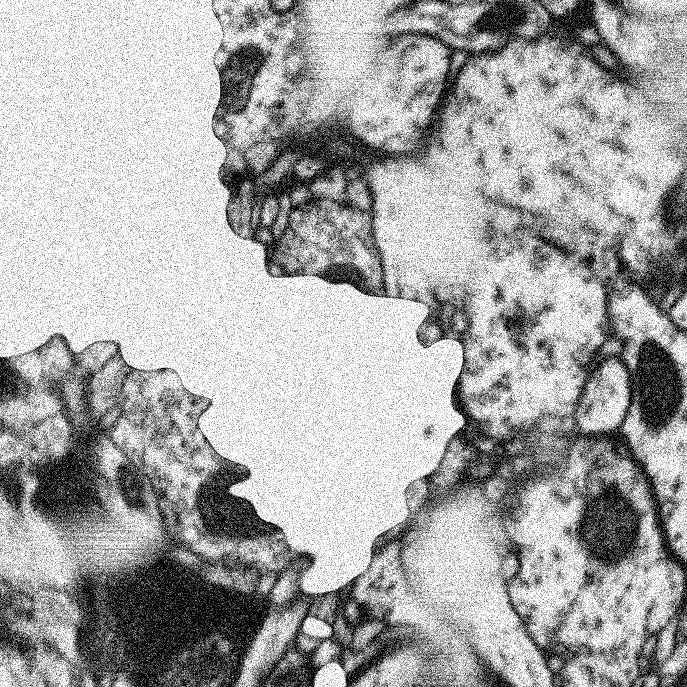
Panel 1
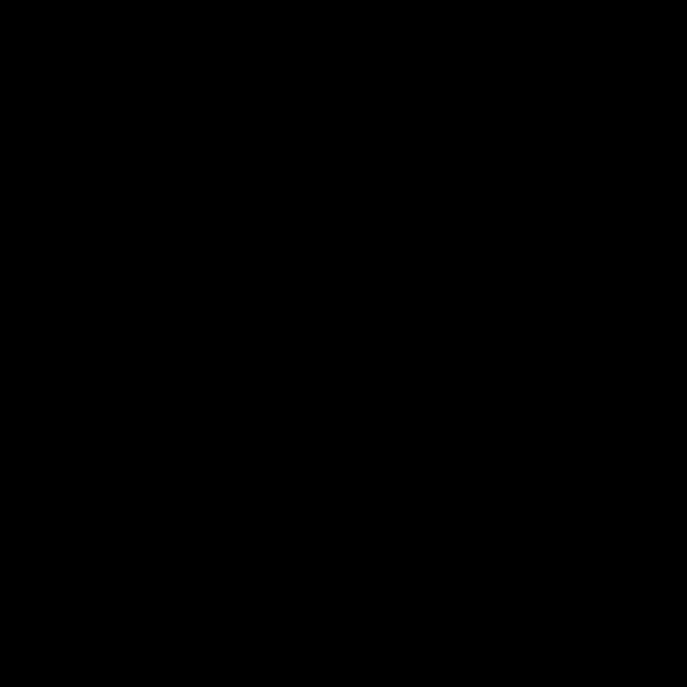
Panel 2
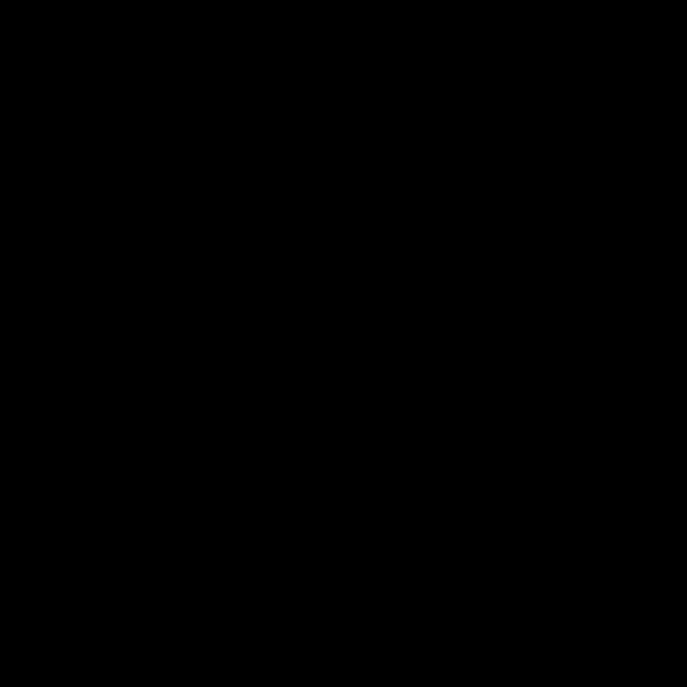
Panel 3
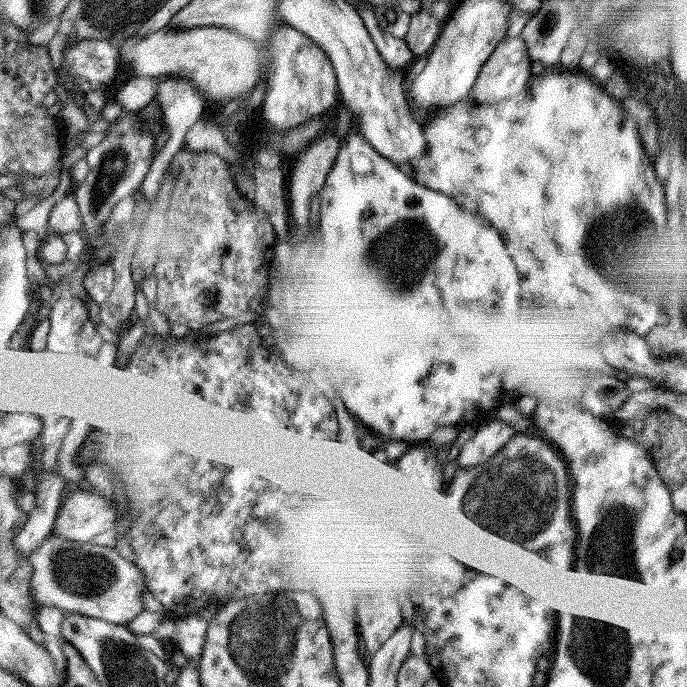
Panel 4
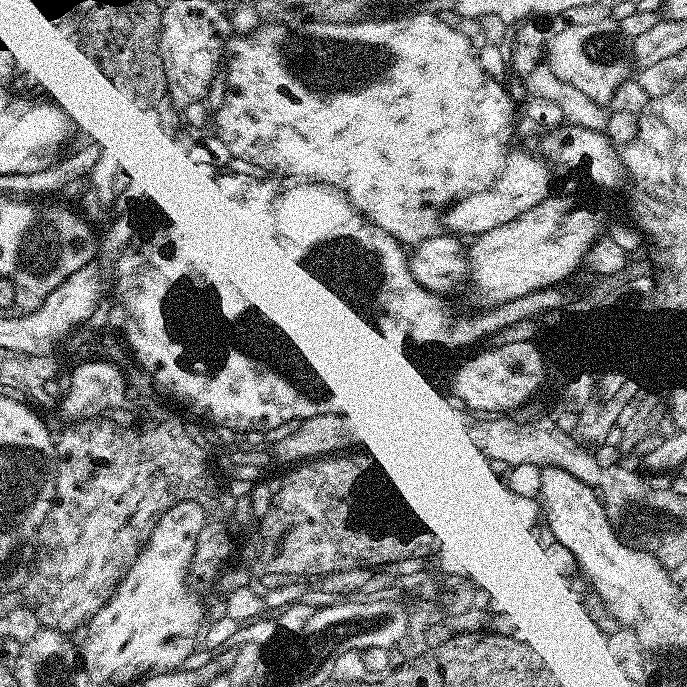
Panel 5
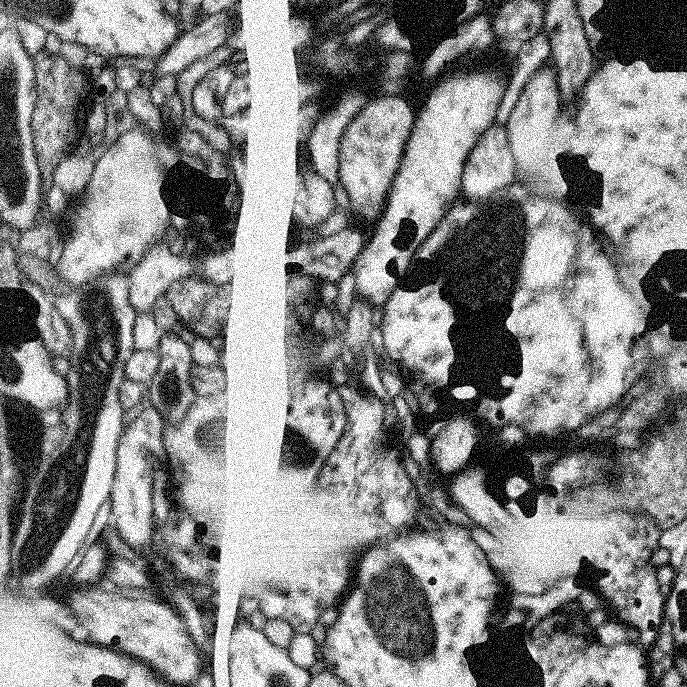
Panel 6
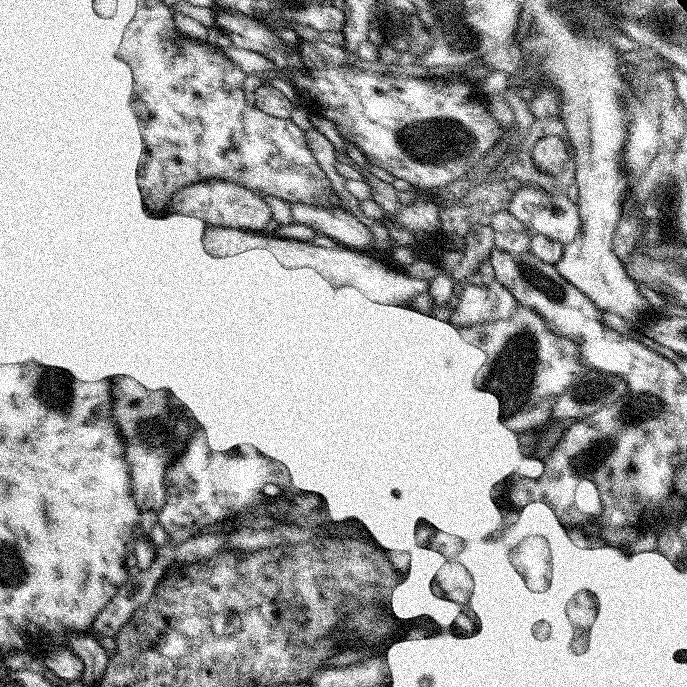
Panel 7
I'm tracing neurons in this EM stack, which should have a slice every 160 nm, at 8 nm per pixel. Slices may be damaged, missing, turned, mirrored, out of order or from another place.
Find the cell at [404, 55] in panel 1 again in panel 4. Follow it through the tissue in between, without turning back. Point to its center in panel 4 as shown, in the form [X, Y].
[303, 77]

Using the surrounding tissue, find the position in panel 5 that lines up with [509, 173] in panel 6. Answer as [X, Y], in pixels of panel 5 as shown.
[388, 246]

